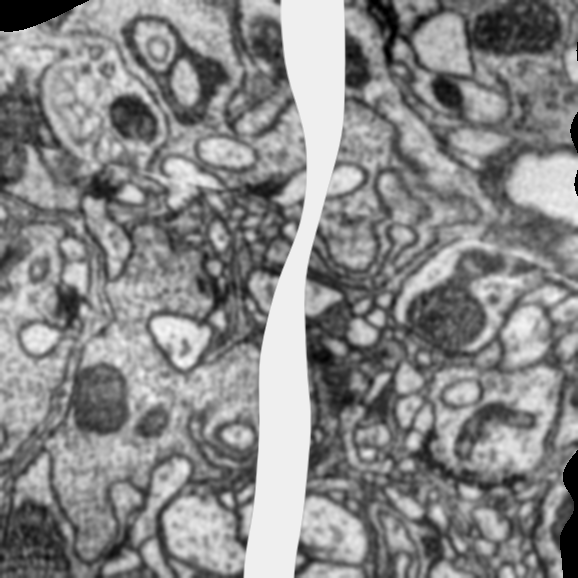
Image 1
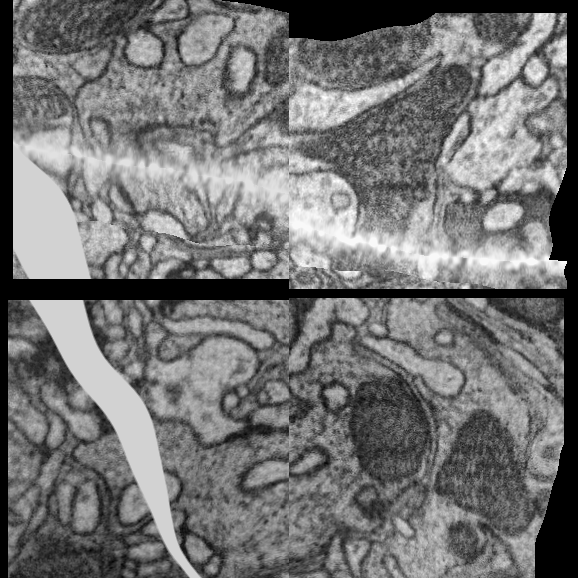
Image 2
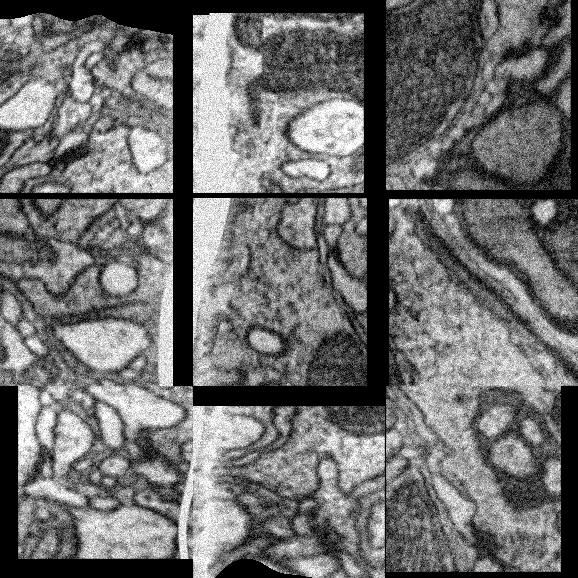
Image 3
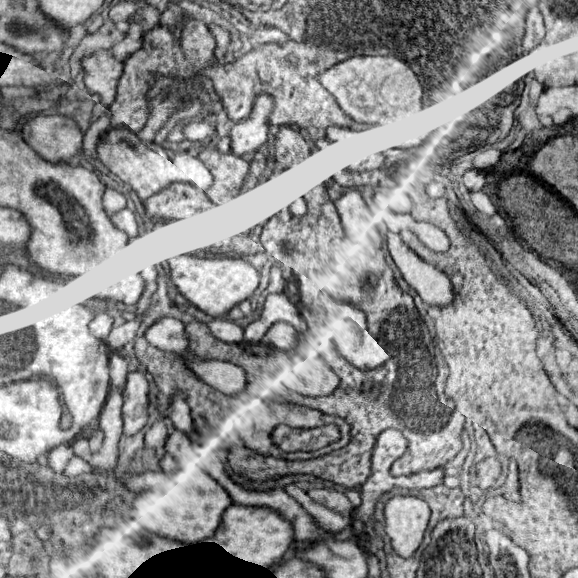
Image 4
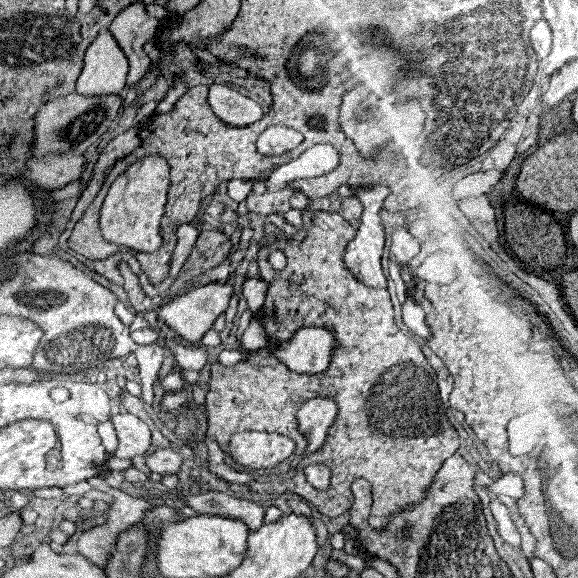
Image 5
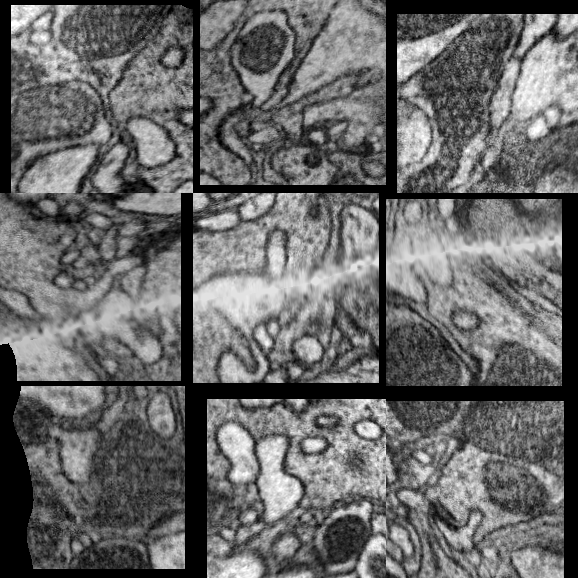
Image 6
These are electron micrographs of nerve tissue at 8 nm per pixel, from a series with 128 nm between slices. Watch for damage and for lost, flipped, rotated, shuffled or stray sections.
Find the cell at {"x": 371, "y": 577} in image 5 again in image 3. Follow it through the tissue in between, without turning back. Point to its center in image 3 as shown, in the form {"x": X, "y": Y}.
{"x": 315, "y": 567}

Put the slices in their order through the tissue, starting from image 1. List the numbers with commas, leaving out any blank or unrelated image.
1, 5, 3, 4, 2, 6

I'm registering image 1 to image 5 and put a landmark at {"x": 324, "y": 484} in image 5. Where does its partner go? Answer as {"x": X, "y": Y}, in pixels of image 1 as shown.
{"x": 167, "y": 479}

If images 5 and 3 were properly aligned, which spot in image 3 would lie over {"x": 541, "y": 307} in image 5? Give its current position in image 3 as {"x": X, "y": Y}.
{"x": 508, "y": 300}

